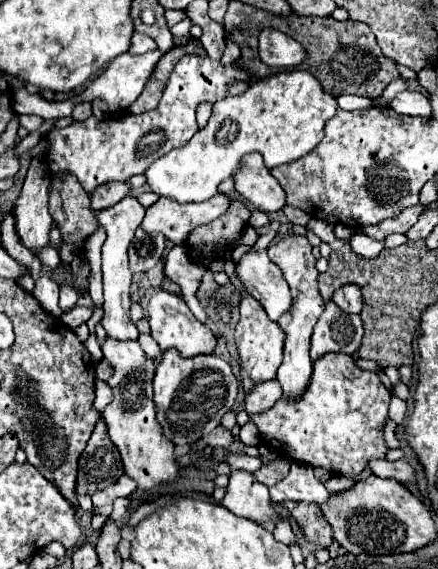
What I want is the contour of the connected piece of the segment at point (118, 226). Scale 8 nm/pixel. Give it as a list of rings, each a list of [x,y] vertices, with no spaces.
[[[124,197],[116,205],[96,211],[98,223],[106,229],[106,241],[102,245],[102,273],[104,273],[104,317],[102,325],[106,333],[114,339],[138,339],[138,329],[130,319],[130,281],[132,273],[128,269],[128,245],[134,237],[136,227],[144,219],[144,207],[134,197]]]

